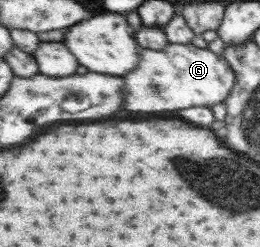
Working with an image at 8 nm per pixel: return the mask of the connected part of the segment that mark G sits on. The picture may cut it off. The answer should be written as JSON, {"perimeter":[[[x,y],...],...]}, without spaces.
{"perimeter":[[[170,43],[163,50],[143,50],[141,64],[125,76],[125,110],[131,112],[173,112],[193,106],[210,107],[223,103],[237,85],[234,68],[223,54],[215,54],[193,43]]]}

